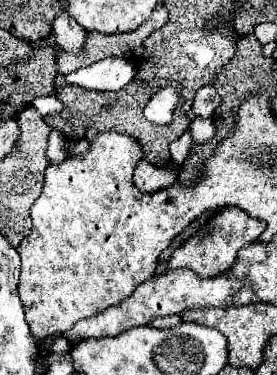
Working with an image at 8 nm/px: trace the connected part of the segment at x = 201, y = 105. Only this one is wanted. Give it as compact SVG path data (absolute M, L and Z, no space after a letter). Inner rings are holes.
M203 86L197 96L195 96L195 104L193 104L193 112L197 116L205 116L211 118L215 108L221 104L221 96L217 94L217 90L213 86Z

